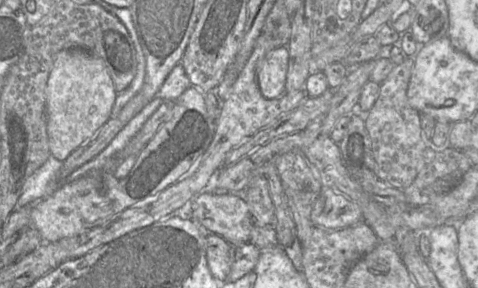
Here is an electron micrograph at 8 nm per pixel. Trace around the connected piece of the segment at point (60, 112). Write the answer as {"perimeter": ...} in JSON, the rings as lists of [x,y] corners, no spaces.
{"perimeter":[[[63,49],[57,55],[46,87],[46,123],[51,155],[64,162],[84,142],[93,138],[110,119],[117,91],[104,61],[82,49]]]}

